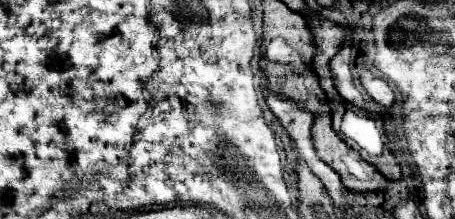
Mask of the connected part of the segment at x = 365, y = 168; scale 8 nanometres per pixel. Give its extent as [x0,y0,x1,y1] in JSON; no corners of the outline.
[312,111,388,193]

